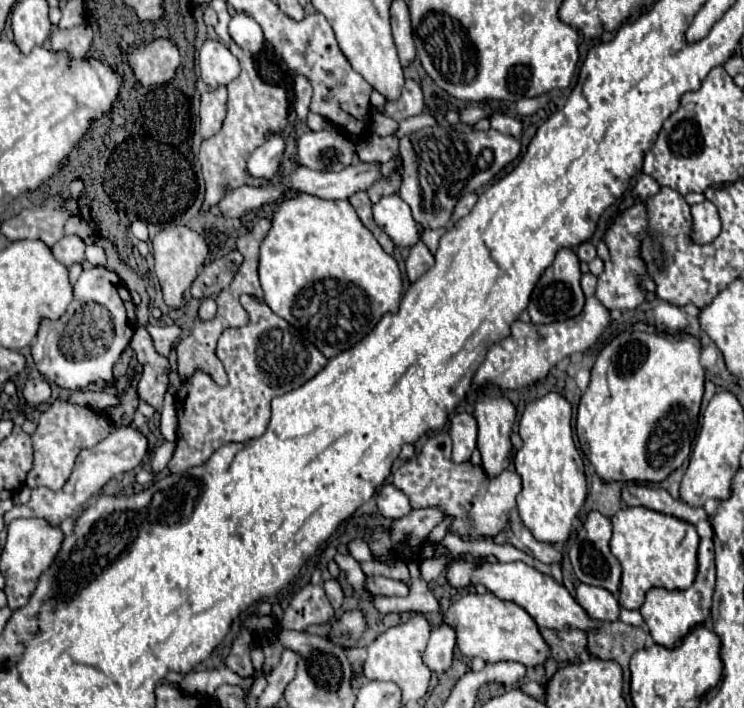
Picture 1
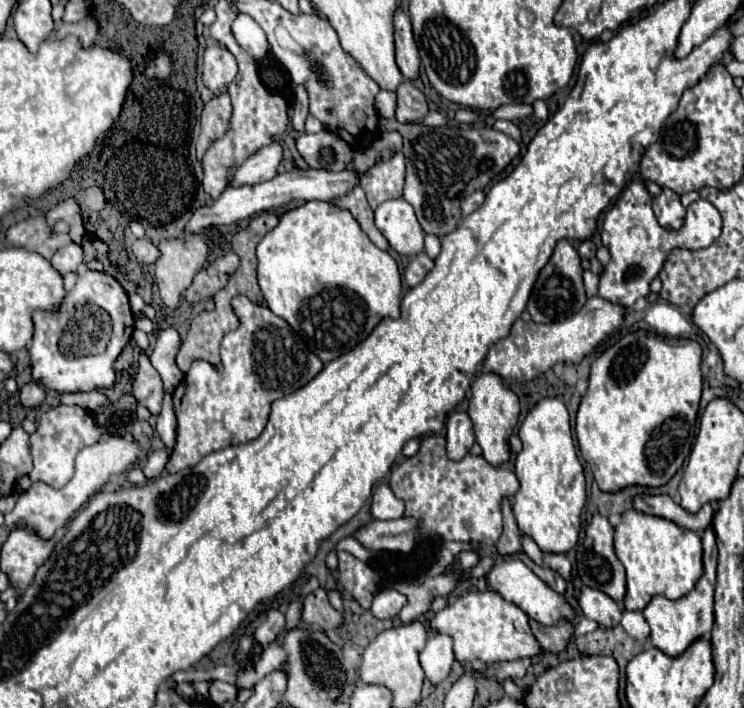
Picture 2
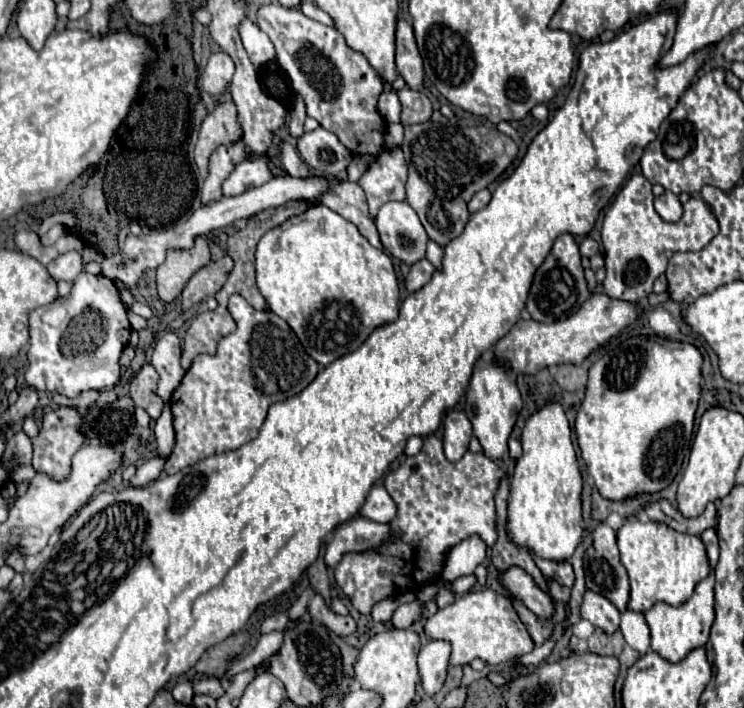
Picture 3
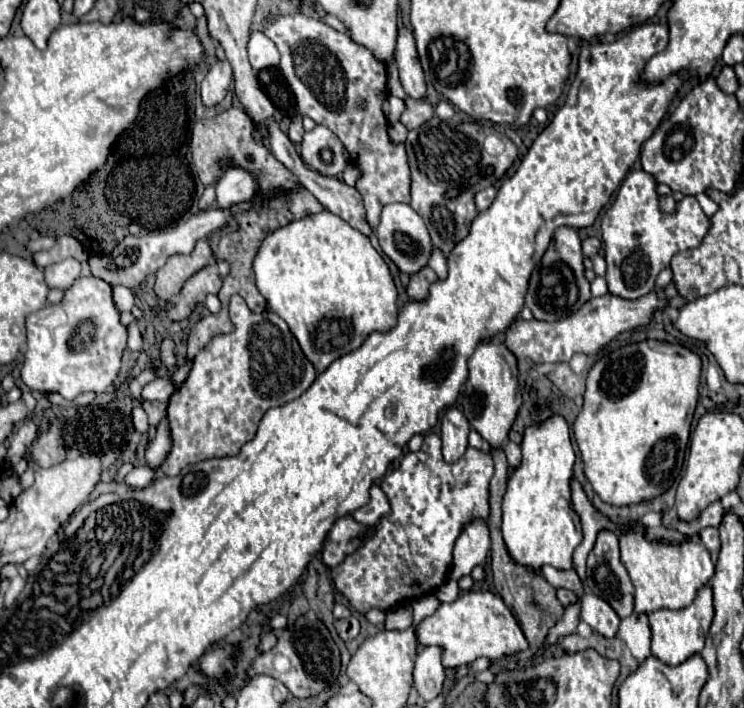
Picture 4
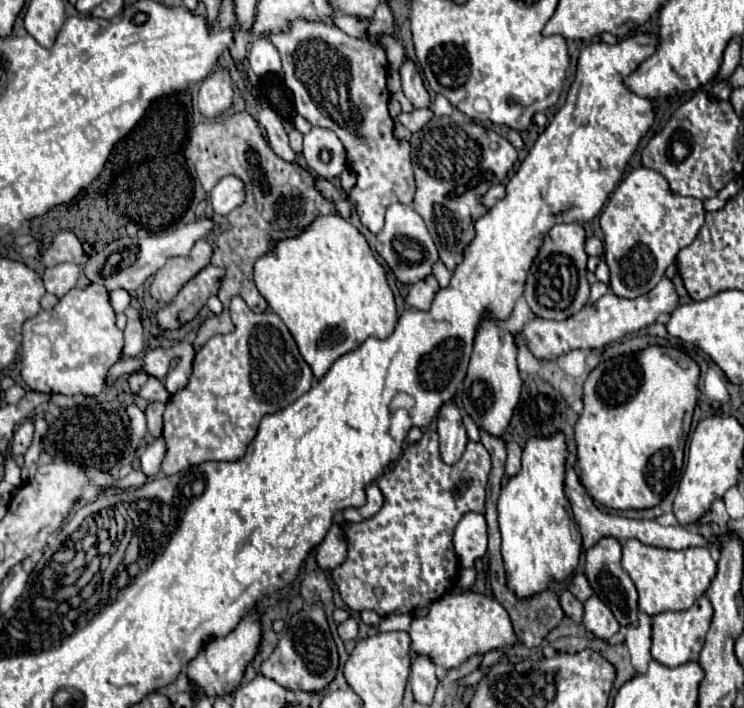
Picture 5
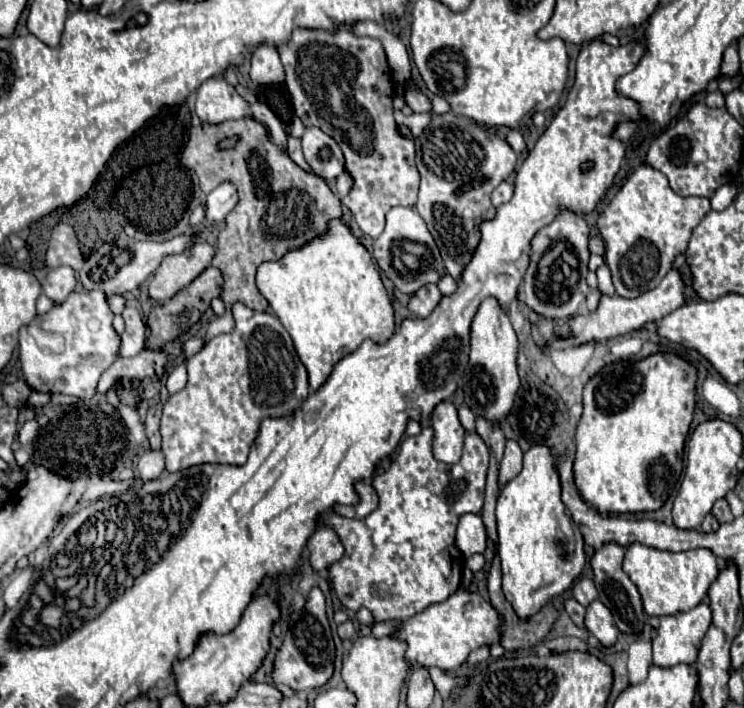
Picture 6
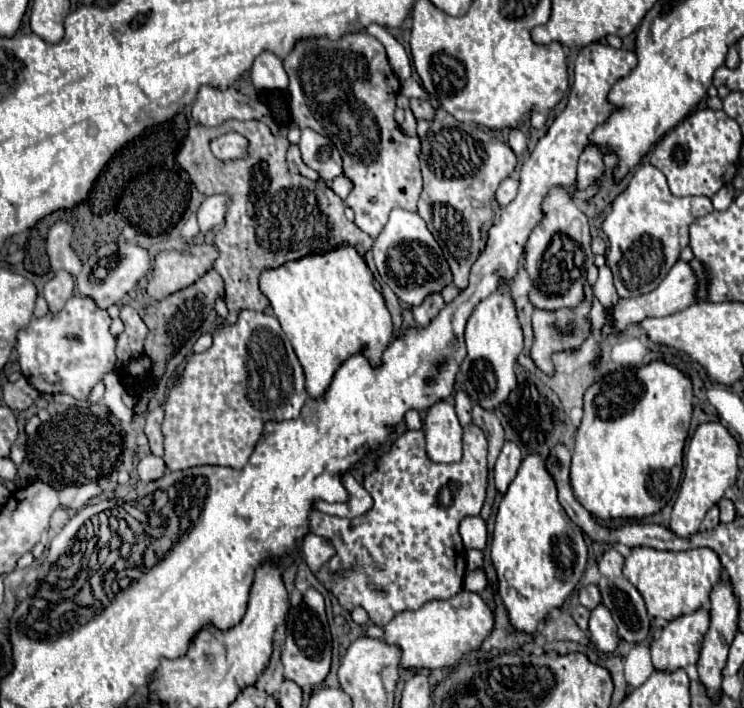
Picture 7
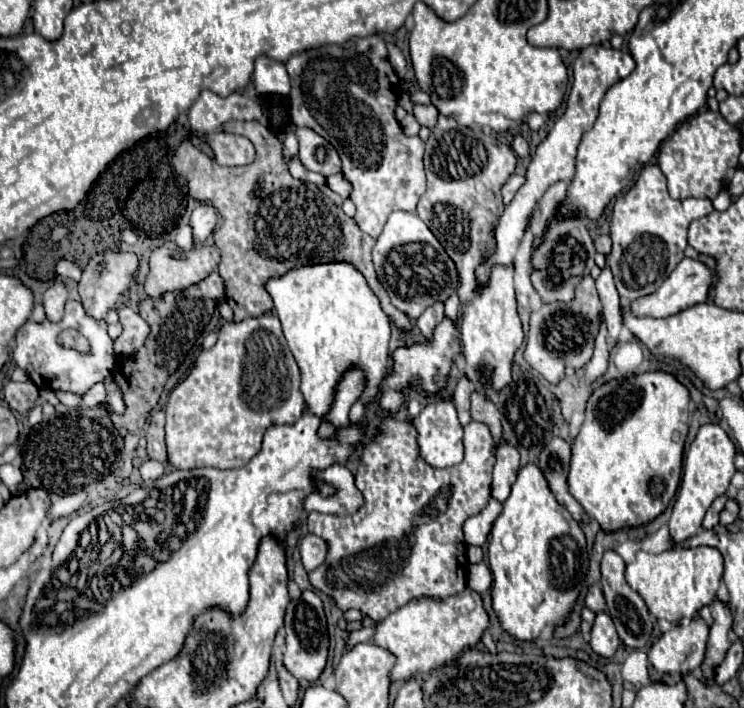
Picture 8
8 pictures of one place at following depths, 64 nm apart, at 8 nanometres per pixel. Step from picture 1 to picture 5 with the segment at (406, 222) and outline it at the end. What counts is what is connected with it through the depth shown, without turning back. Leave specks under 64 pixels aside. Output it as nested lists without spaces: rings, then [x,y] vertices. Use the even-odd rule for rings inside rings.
[[[392,204],[386,210],[386,222],[384,228],[378,232],[376,252],[386,260],[386,264],[392,268],[402,284],[414,284],[414,280],[422,280],[422,276],[428,276],[432,272],[432,264],[438,260],[438,250],[422,216],[406,204]]]

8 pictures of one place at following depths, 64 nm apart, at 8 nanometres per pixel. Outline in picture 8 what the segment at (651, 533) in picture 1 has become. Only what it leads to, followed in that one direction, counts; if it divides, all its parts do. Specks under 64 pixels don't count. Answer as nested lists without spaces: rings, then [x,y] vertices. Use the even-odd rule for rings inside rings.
[[[710,546],[698,548],[674,548],[660,554],[646,550],[636,552],[636,560],[626,564],[626,582],[644,598],[648,610],[658,620],[668,620],[672,624],[692,618],[702,606],[710,604],[722,580],[722,554]]]

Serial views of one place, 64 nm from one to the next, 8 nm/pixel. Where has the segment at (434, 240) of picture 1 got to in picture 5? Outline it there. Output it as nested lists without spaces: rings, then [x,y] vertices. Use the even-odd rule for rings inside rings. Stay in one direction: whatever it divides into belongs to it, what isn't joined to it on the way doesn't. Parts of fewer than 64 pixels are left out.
[[[438,260],[438,262],[432,266],[432,274],[438,278],[438,282],[440,282],[442,288],[450,282],[450,270],[442,264],[442,260]]]

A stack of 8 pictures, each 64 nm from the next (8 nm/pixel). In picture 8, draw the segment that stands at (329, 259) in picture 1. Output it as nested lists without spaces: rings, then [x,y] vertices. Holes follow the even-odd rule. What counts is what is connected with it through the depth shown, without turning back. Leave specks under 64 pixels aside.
[[[326,262],[292,268],[266,282],[266,292],[274,300],[276,316],[282,322],[288,346],[300,366],[302,394],[306,406],[324,416],[332,404],[332,394],[342,372],[352,364],[362,366],[368,378],[364,398],[350,410],[350,420],[360,422],[366,402],[374,400],[376,388],[388,370],[390,318],[380,308],[378,296],[370,290],[366,278],[352,262]]]

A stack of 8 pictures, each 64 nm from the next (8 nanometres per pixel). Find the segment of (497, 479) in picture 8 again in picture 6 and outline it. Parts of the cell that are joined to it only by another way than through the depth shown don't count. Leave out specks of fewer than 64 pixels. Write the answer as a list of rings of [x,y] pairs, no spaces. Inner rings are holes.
[[[508,440],[504,458],[500,462],[500,476],[498,476],[500,484],[506,484],[508,480],[516,478],[520,474],[520,470],[522,470],[522,450],[516,442]]]

